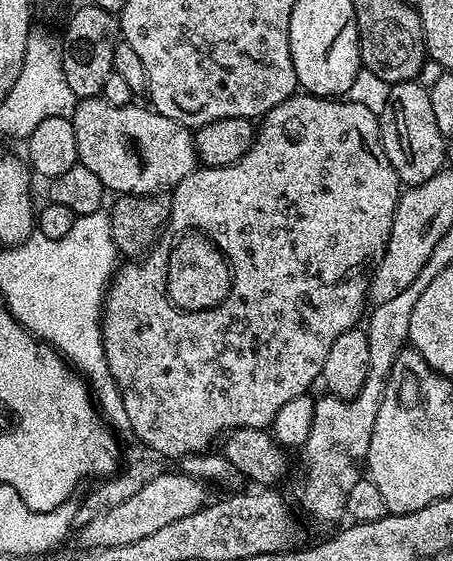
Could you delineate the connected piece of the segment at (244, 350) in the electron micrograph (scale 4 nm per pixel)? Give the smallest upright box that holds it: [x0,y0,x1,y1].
[103,93,401,461]

